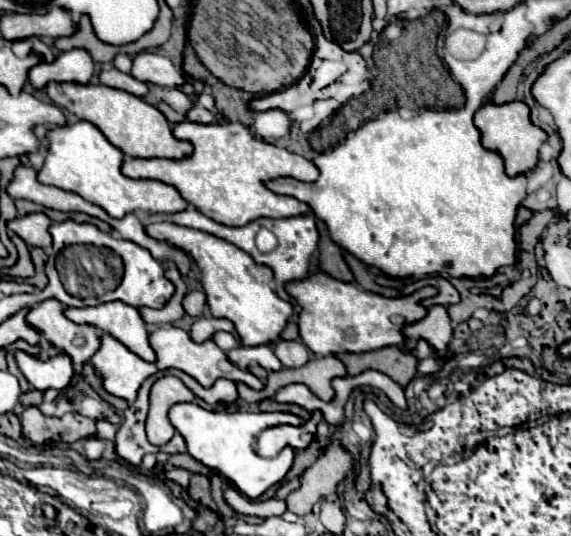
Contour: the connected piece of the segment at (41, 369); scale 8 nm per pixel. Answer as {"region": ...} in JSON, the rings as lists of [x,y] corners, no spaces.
{"region":[[[18,351],[16,353],[16,361],[18,361],[20,371],[28,379],[28,383],[34,389],[42,391],[42,393],[46,389],[62,391],[70,383],[72,375],[74,375],[72,359],[66,353],[54,355],[48,361],[42,361],[42,359],[32,357],[32,355],[24,353],[24,351]]]}

